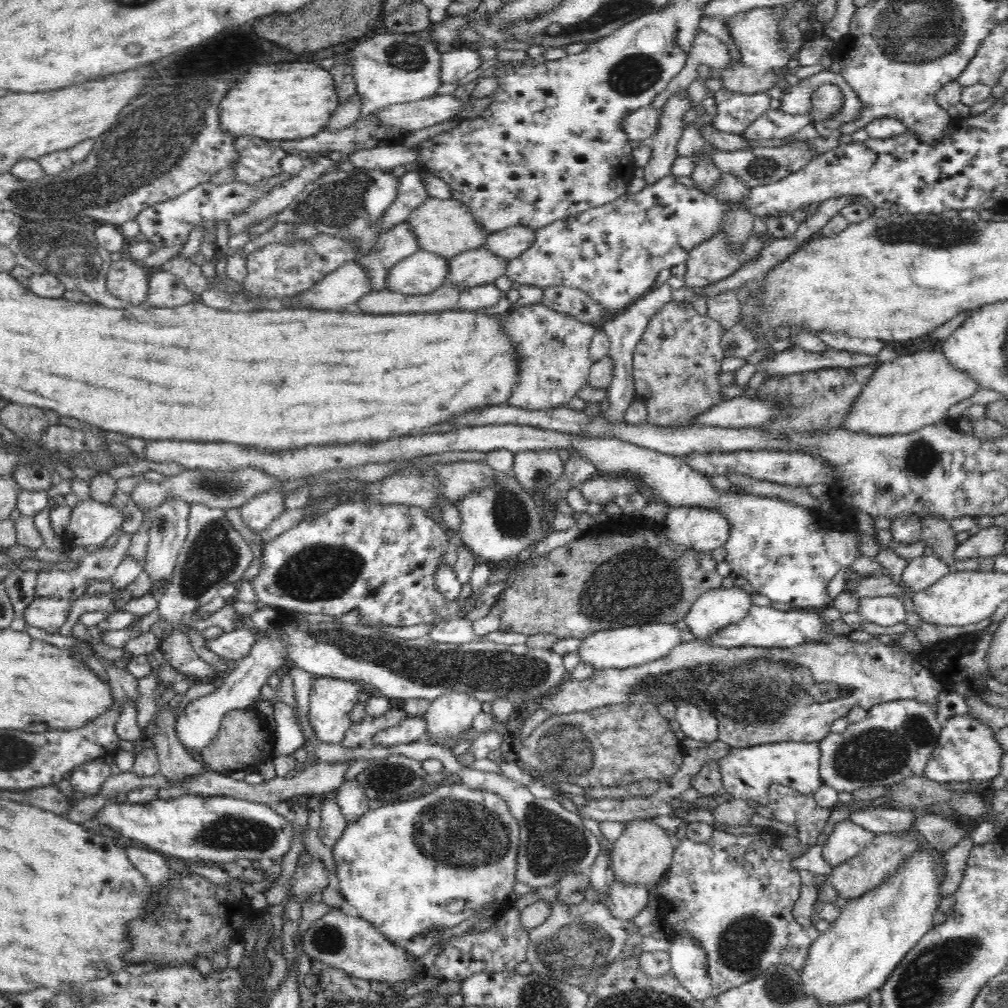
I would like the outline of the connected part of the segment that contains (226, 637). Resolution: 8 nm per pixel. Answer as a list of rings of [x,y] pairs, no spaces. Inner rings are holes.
[[[234,628],[233,631],[224,632],[216,638],[206,640],[205,643],[214,654],[219,654],[233,663],[244,658],[257,640],[257,634],[252,631]]]

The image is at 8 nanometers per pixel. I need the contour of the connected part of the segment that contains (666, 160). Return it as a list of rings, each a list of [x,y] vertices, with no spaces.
[[[686,90],[671,94],[670,100],[661,109],[662,118],[656,132],[651,136],[652,156],[644,167],[646,185],[670,175],[673,162],[679,157],[676,144],[684,130],[684,116],[693,104],[686,96]]]

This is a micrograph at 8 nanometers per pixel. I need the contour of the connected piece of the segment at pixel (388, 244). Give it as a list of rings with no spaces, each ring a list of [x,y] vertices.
[[[408,221],[393,226],[378,236],[377,248],[368,256],[362,256],[358,263],[368,271],[372,290],[386,289],[386,278],[397,262],[419,252],[418,239]]]

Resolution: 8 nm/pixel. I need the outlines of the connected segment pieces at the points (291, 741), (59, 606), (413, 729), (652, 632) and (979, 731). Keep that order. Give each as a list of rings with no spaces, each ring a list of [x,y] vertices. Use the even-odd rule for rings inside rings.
[[[276,700],[273,707],[278,728],[275,732],[274,752],[270,757],[292,756],[298,748],[304,747],[303,730],[296,721],[294,707],[279,700]]]
[[[59,597],[36,598],[24,610],[26,624],[47,632],[57,633],[67,619],[71,601]]]
[[[408,715],[398,726],[392,726],[386,730],[380,730],[372,738],[374,744],[381,744],[384,747],[395,744],[408,744],[426,738],[427,724],[423,716]]]
[[[659,622],[602,629],[578,642],[576,649],[580,653],[580,662],[595,666],[595,670],[621,669],[638,666],[651,660],[658,660],[658,658],[670,654],[672,648],[682,642],[680,629],[674,624]]]
[[[966,713],[952,715],[945,724],[938,739],[938,746],[934,748],[926,764],[927,778],[940,783],[947,781],[989,783],[1000,774],[1000,762],[1005,752],[996,739],[996,732]]]

